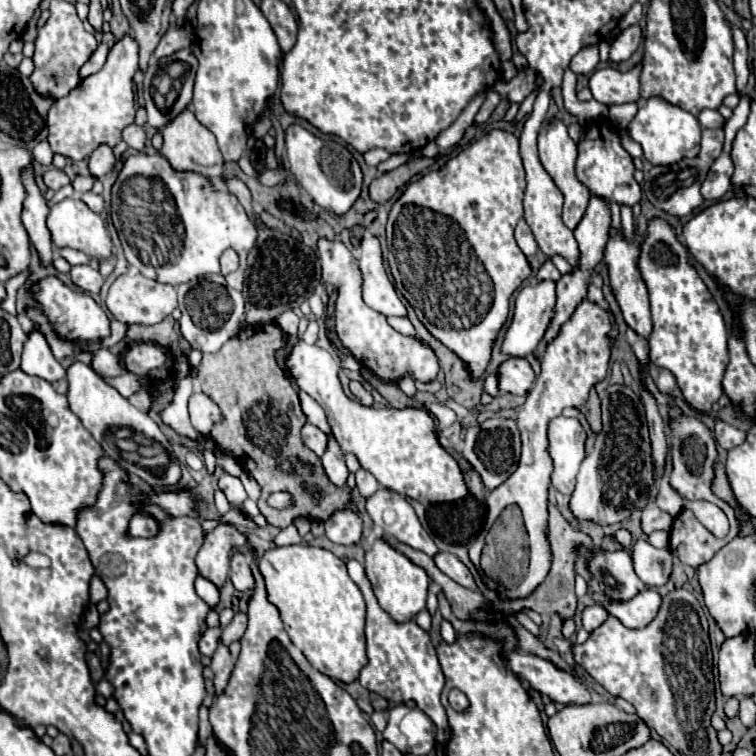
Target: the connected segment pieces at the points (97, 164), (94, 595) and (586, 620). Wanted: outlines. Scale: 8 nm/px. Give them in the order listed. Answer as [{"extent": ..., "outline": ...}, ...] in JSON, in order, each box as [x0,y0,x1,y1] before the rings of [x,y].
[{"extent":[88,145,114,179],"outline":[[[100,145],[88,159],[88,171],[96,179],[102,179],[112,165],[114,165],[114,153],[108,145]]]},{"extent":[89,575,106,604],"outline":[[[94,575],[92,577],[92,581],[90,581],[89,588],[89,600],[92,604],[97,604],[98,601],[102,601],[102,599],[106,599],[106,585],[102,583],[102,579],[98,577],[98,575]]]},{"extent":[582,605,608,631],"outline":[[[592,605],[582,613],[582,625],[586,631],[594,631],[608,619],[608,611],[602,605]]]}]

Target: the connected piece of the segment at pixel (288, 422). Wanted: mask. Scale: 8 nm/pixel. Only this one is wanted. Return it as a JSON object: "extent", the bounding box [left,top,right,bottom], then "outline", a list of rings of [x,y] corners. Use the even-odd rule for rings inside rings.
{"extent":[198,323,350,529],"outline":[[[270,323],[264,327],[252,327],[250,333],[236,335],[220,351],[204,353],[204,357],[200,361],[200,369],[198,369],[200,389],[222,409],[222,413],[226,417],[226,421],[214,425],[210,437],[214,439],[214,443],[220,451],[226,451],[232,457],[236,457],[238,463],[244,467],[244,471],[248,471],[258,481],[258,485],[262,489],[258,507],[260,507],[262,515],[266,517],[266,521],[278,529],[288,527],[296,517],[326,521],[334,511],[342,509],[350,501],[350,495],[346,489],[338,489],[336,485],[330,483],[330,479],[326,479],[320,457],[302,443],[300,429],[306,423],[306,415],[302,413],[302,407],[298,401],[298,391],[294,389],[288,373],[276,361],[276,351],[282,347],[284,347],[284,333],[278,325]],[[274,491],[292,493],[294,505],[286,511],[270,509],[266,505],[266,499]]]}

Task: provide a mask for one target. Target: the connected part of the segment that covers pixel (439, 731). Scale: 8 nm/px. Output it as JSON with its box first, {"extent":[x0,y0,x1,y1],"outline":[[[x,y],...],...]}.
{"extent":[348,561,450,745],"outline":[[[358,561],[348,563],[348,575],[350,579],[360,587],[364,599],[366,599],[366,649],[368,649],[368,665],[360,671],[360,685],[368,691],[374,691],[388,699],[390,703],[406,703],[416,701],[416,705],[434,721],[436,725],[436,741],[440,745],[446,745],[450,739],[450,727],[446,723],[446,711],[440,703],[440,693],[444,687],[444,675],[442,667],[438,663],[436,647],[432,643],[432,637],[428,631],[424,631],[414,619],[398,623],[382,607],[378,605],[378,599],[372,591],[372,583],[366,577],[364,565]]]}

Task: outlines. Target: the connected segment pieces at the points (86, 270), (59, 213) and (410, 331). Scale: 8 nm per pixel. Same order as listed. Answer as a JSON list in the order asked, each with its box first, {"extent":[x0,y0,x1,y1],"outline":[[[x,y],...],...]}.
[{"extent":[70,265,104,295],"outline":[[[90,265],[72,267],[70,279],[72,279],[72,283],[76,287],[80,287],[82,291],[86,291],[90,295],[98,295],[100,293],[100,287],[104,283],[104,277],[98,273],[98,269],[92,269]]]},{"extent":[48,199,112,263],"outline":[[[64,199],[64,201],[56,203],[54,207],[50,207],[48,229],[52,233],[52,243],[56,247],[78,249],[78,251],[86,253],[90,259],[98,259],[100,263],[112,257],[112,241],[110,241],[110,235],[106,231],[102,217],[96,215],[94,211],[90,211],[88,205],[82,203],[80,199]]]},{"extent":[388,317,416,337],"outline":[[[388,317],[388,323],[390,323],[398,333],[416,337],[416,331],[414,331],[414,327],[412,327],[412,323],[410,323],[408,317]]]}]

